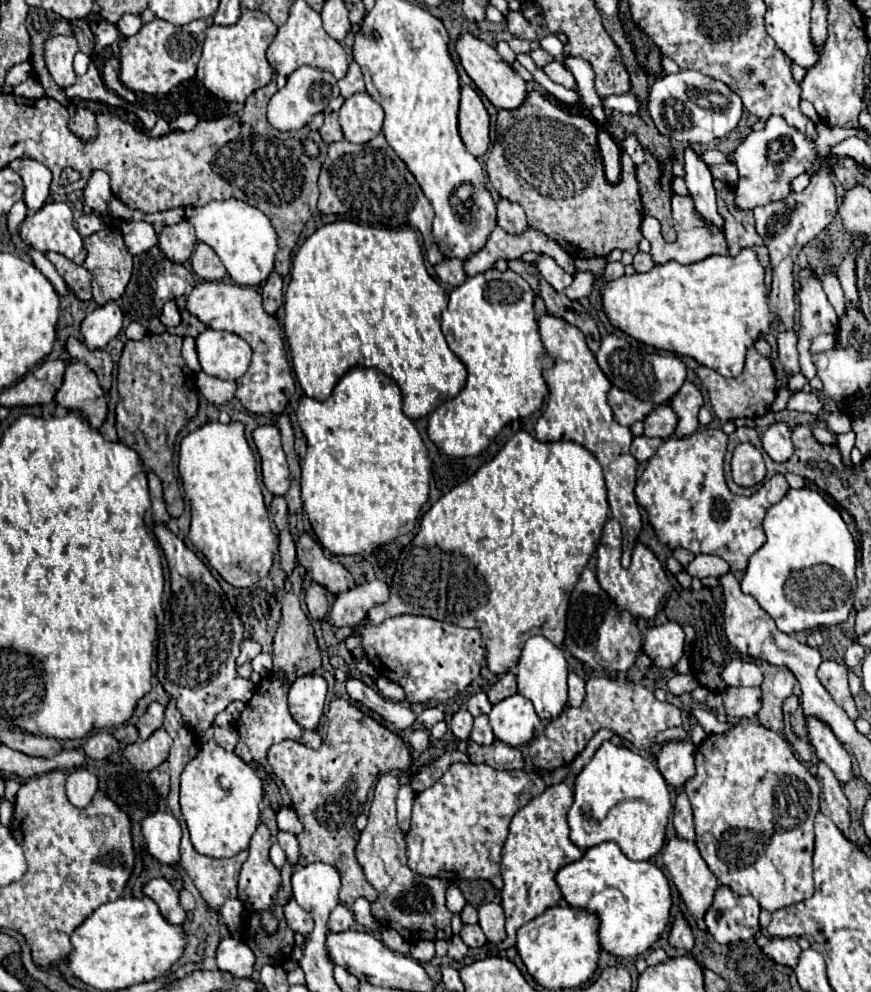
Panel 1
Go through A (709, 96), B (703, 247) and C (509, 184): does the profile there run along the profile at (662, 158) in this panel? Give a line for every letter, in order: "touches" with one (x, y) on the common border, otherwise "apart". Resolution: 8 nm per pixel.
A: touches (656, 127)
B: touches (659, 223)
C: touches (638, 191)

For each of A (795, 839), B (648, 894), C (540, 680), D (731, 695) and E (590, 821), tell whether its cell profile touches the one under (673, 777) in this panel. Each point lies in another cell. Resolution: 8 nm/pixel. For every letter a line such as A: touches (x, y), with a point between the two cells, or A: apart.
A: touches (694, 766)
B: apart
C: apart
D: apart
E: touches (662, 775)

